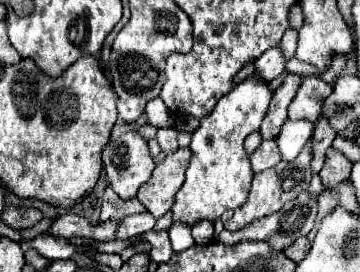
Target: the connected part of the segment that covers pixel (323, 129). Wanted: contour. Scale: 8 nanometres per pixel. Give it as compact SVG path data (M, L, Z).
M320 117L316 123L316 129L314 129L314 135L312 135L312 147L314 147L312 173L318 173L322 169L324 159L326 159L326 151L332 145L334 137L336 137L336 131L328 125L328 119Z

